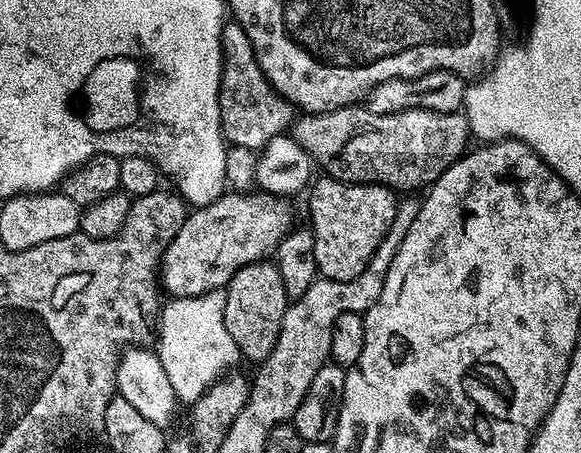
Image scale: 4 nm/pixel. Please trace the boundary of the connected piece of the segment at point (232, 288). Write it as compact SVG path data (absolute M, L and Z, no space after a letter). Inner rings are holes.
M263 259L243 266L230 278L223 291L223 322L227 326L227 334L231 334L231 342L235 342L238 353L259 366L271 350L275 350L275 342L279 342L279 330L283 326L283 314L291 303L287 290L283 290L283 278L276 263Z

